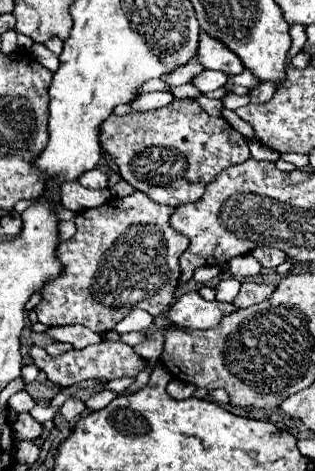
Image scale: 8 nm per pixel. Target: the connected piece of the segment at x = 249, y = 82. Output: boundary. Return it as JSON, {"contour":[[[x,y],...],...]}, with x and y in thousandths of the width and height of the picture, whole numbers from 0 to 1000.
{"contour":[[[775,146],[775,155],[762,155],[762,159],[737,163],[737,168],[730,168],[730,176],[737,176],[737,180],[775,180],[775,185],[806,189],[806,185],[819,180],[819,168],[813,168],[800,155],[787,155],[787,146]]]}

